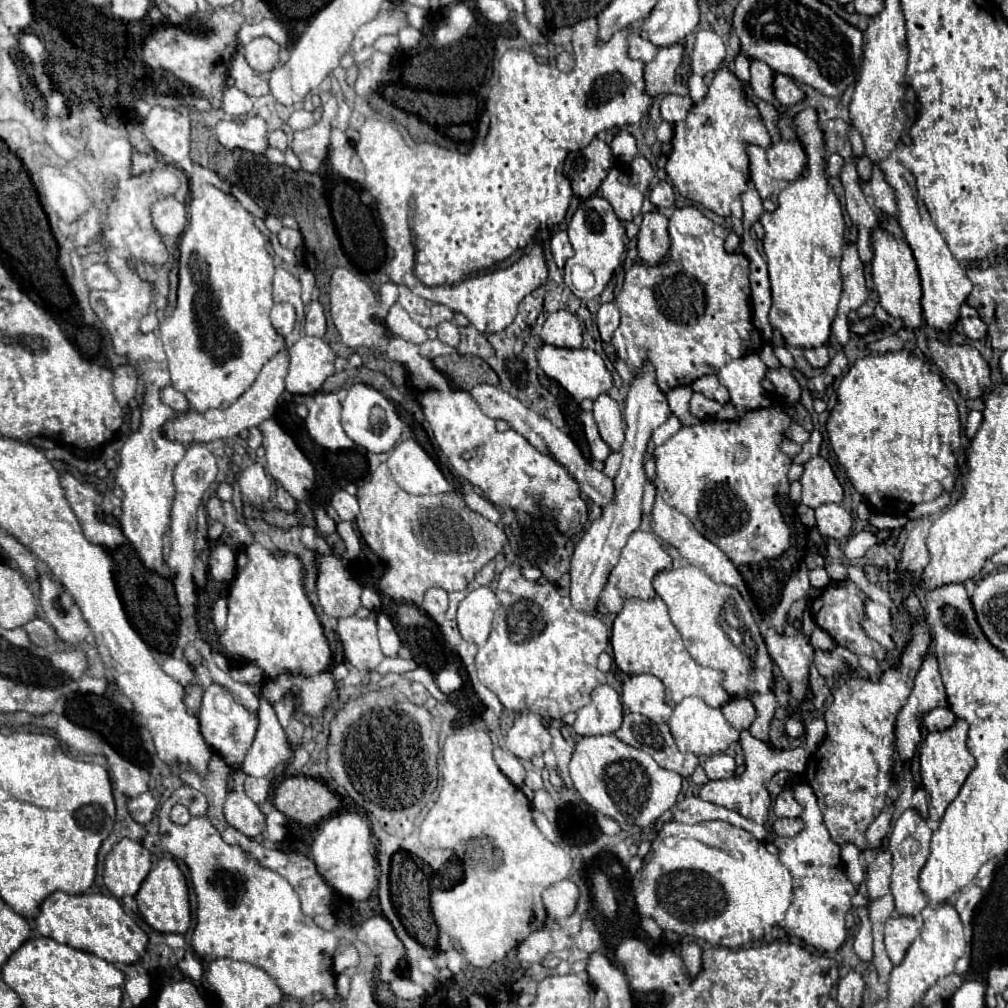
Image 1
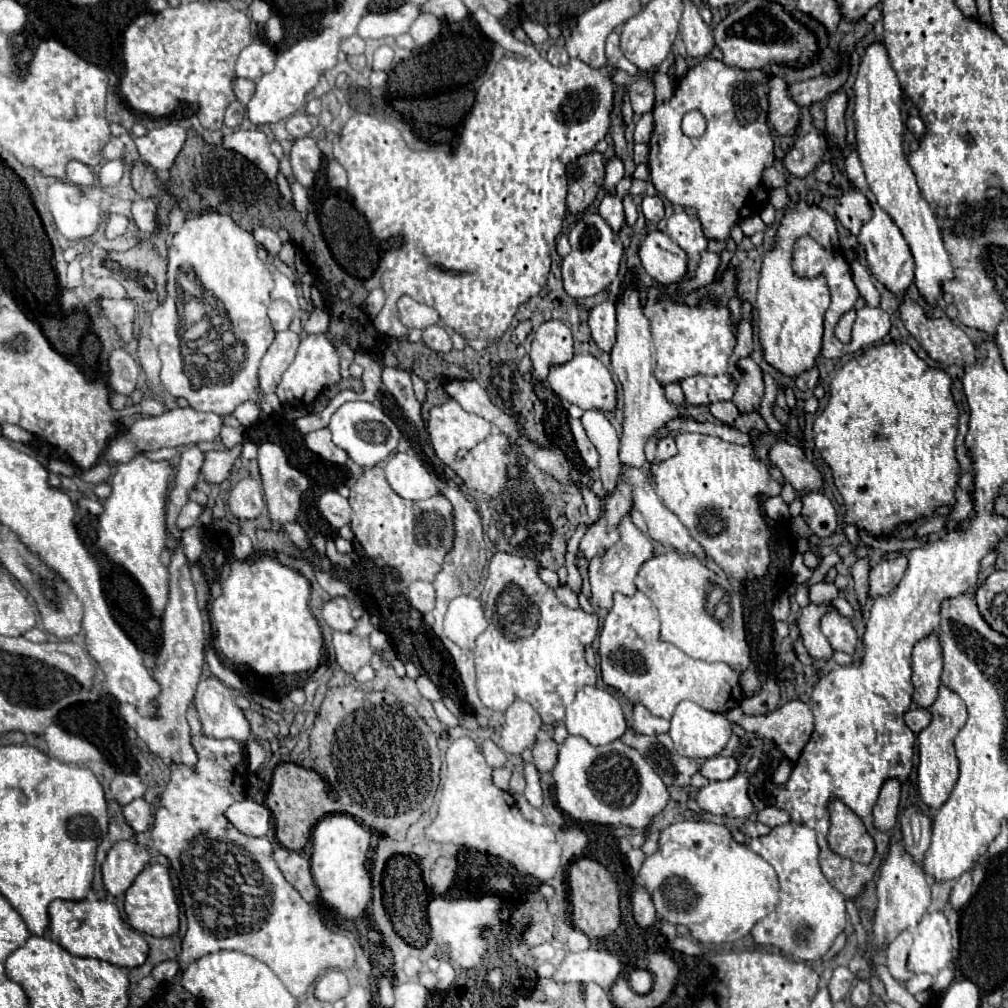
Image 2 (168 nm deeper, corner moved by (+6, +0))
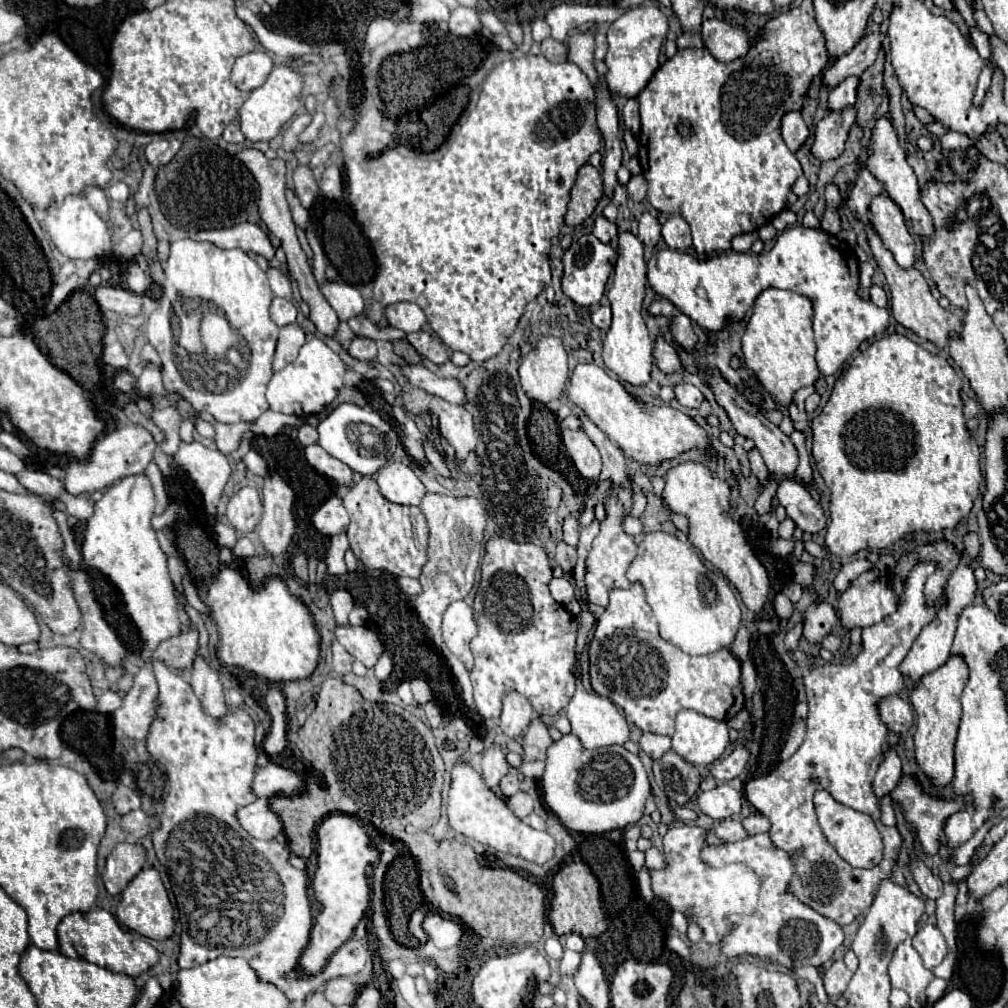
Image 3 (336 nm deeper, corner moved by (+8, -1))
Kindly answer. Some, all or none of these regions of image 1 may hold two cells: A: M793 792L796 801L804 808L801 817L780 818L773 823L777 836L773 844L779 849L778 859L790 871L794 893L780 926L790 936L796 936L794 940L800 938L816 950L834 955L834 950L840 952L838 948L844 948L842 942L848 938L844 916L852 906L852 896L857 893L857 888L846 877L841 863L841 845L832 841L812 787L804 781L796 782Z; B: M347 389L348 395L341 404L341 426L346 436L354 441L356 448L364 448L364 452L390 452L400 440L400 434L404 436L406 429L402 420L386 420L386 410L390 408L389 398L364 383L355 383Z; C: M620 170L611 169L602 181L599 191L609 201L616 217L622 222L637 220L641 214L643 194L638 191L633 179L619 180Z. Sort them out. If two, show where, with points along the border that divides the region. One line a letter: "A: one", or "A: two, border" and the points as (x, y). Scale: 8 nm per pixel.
A: two, border (801, 817), (804, 827), (797, 834), (791, 837), (777, 837)
B: one
C: one

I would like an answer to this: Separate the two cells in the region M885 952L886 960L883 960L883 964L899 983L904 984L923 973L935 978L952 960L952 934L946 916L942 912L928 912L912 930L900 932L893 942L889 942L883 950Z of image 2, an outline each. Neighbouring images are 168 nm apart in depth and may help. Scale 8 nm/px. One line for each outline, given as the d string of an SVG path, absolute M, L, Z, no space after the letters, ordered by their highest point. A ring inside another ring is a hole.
M928 912L920 923L911 930L913 943L909 950L907 961L908 970L915 975L926 973L932 977L936 977L940 970L946 968L952 960L952 934L950 934L950 926L948 920L942 912Z
M911 930L904 931L900 932L900 935L893 942L889 942L883 950L883 953L886 952L886 960L883 960L883 964L887 966L891 976L901 984L906 983L907 980L915 976L907 967L912 943Z

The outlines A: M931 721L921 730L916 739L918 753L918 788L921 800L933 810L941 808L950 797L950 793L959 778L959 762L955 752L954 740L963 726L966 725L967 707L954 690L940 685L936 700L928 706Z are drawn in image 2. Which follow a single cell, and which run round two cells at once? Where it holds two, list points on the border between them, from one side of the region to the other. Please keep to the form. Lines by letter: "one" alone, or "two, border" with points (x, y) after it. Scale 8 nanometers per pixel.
A: one

